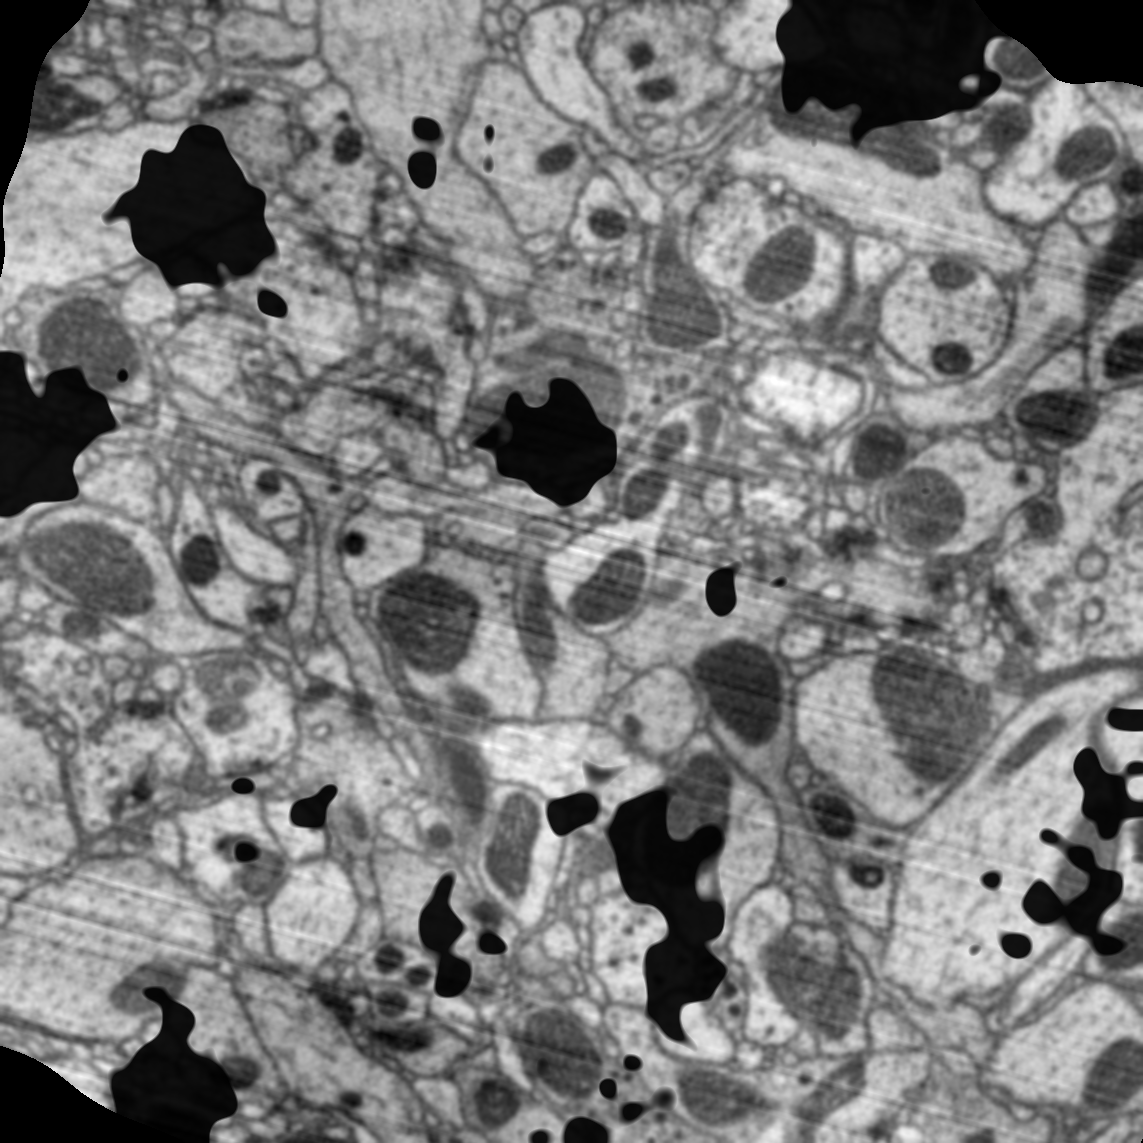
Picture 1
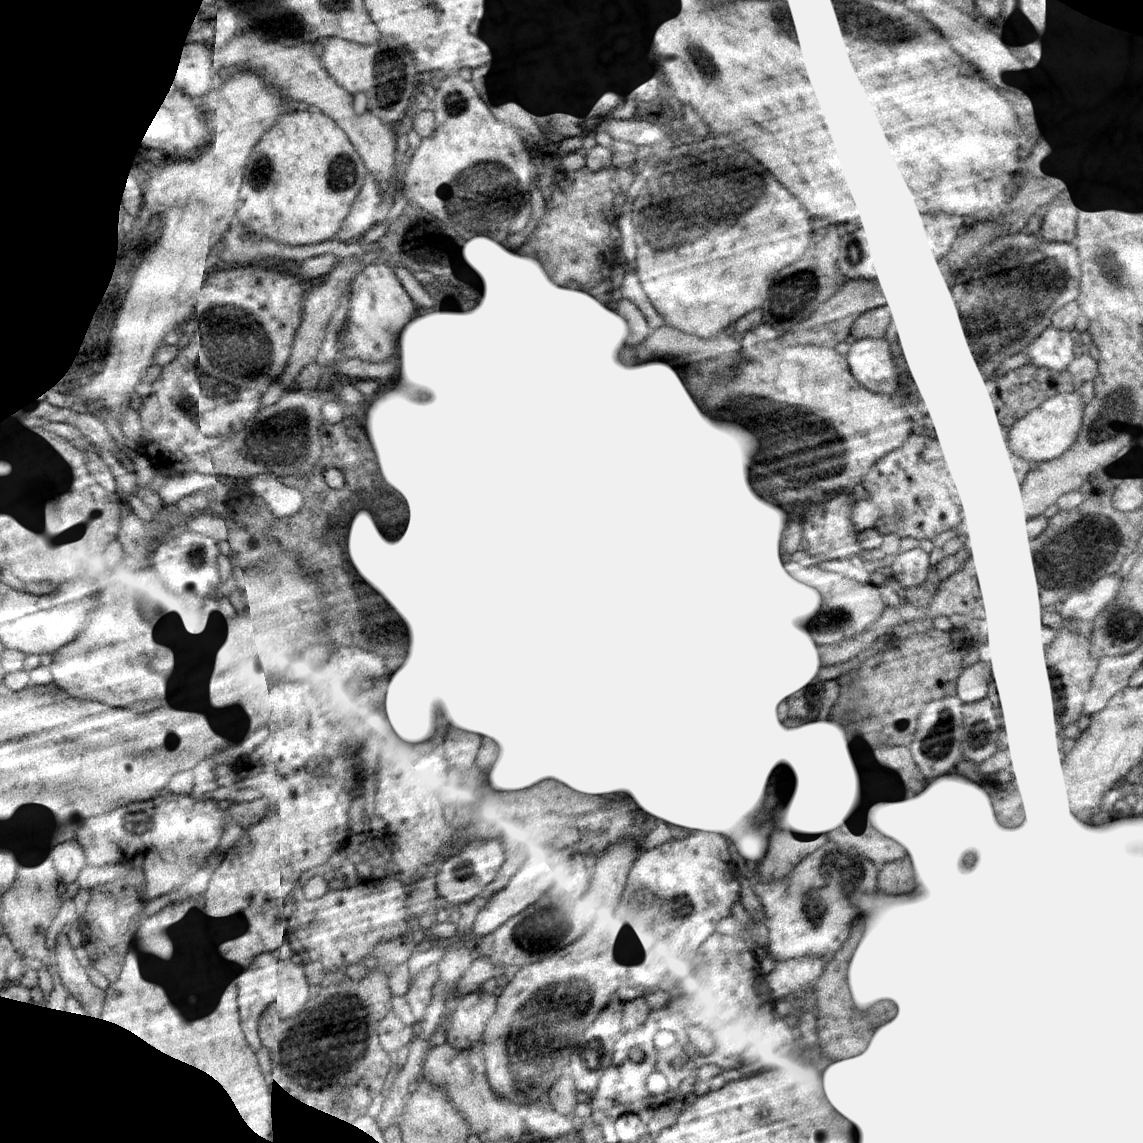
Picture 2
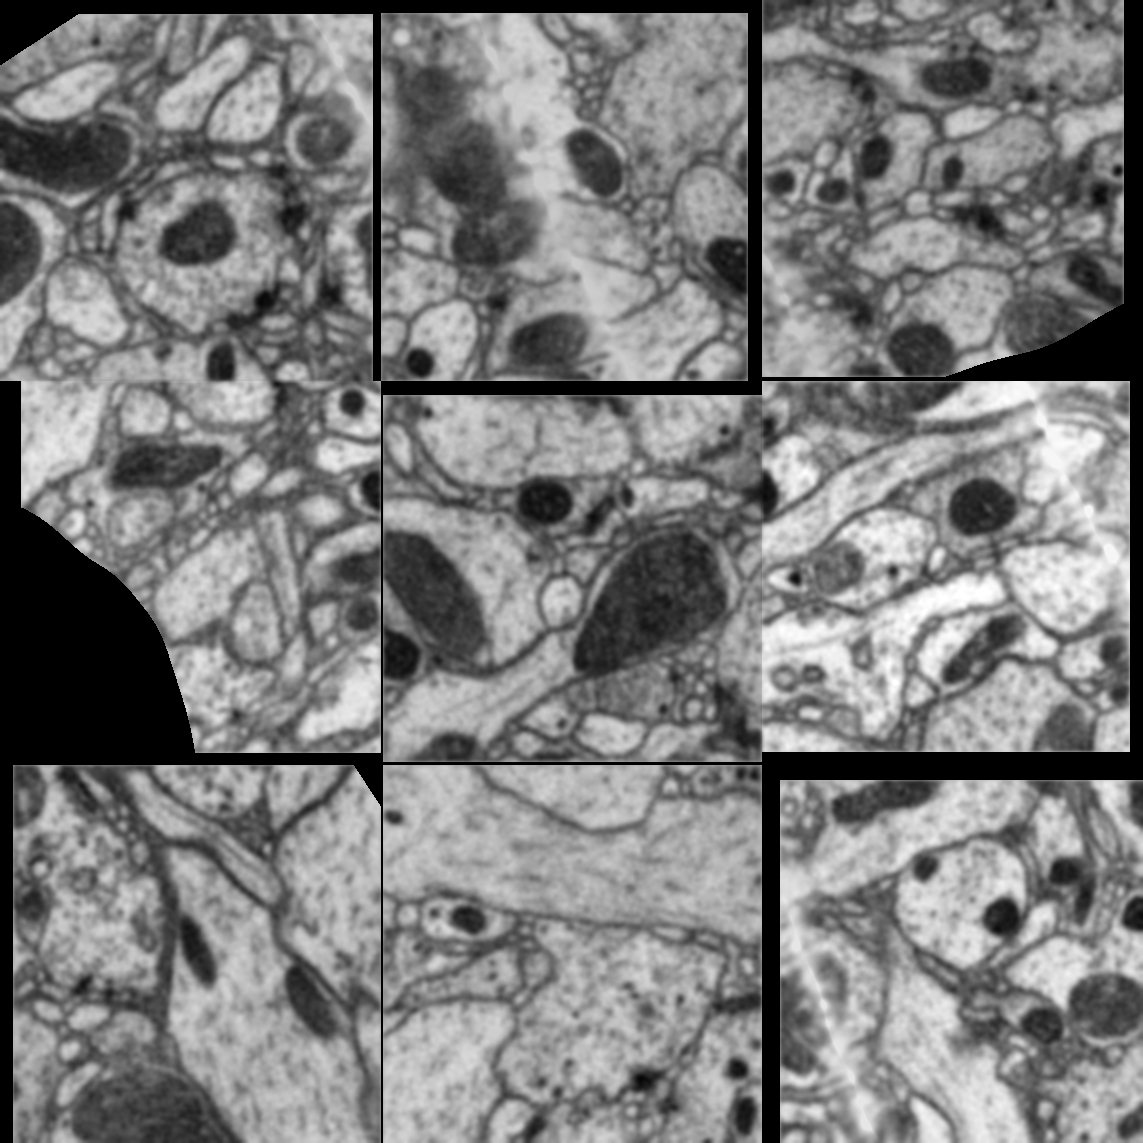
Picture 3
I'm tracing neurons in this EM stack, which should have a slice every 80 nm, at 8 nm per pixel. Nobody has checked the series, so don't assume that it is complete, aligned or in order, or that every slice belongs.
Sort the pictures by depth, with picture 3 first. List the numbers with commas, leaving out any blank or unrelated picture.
3, 2, 1

